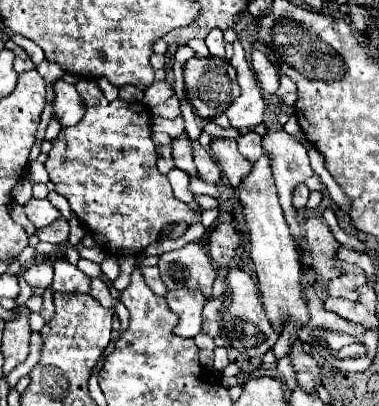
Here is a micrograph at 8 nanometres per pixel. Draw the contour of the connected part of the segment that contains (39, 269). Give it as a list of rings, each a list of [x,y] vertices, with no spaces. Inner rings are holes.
[[[40,261],[40,263],[30,265],[22,275],[32,287],[50,287],[52,277],[54,277],[54,267],[50,261]]]

